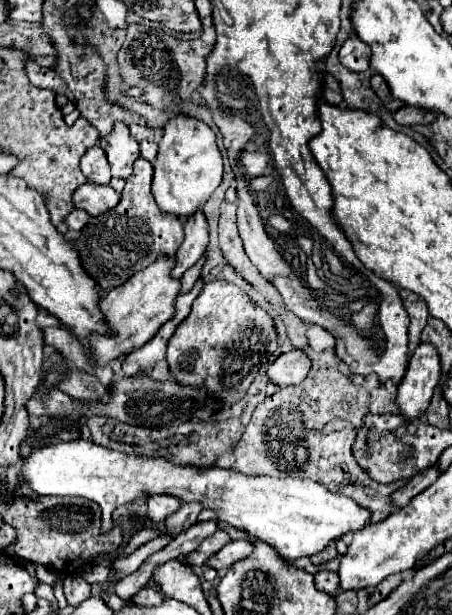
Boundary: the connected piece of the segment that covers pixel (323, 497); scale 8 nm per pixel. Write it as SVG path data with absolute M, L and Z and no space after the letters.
M87 438L61 442L43 446L27 456L21 456L19 466L19 480L25 482L35 494L39 496L83 496L87 500L93 500L103 510L103 528L111 526L111 514L115 508L123 504L131 504L139 496L157 496L167 494L175 496L183 502L199 502L205 508L211 508L219 514L221 520L229 522L231 526L239 530L247 530L253 536L261 538L263 542L271 544L277 554L283 554L289 560L301 558L301 556L313 556L319 550L323 550L329 542L335 538L361 530L365 524L369 524L369 512L359 508L351 498L345 498L335 492L327 492L321 484L307 480L307 478L271 478L271 476L247 476L235 470L225 470L219 466L187 466L187 464L173 464L171 460L163 456L131 456L113 448L103 448Z

